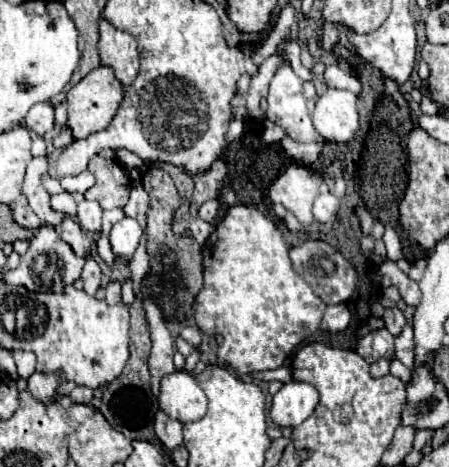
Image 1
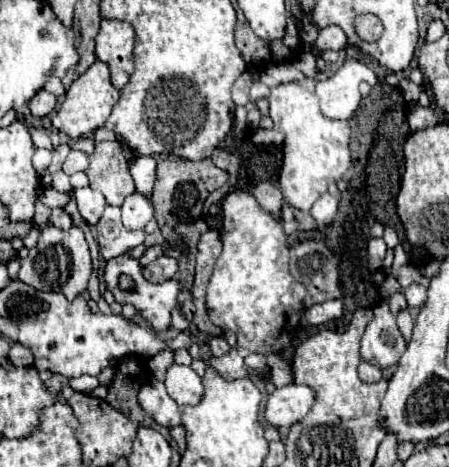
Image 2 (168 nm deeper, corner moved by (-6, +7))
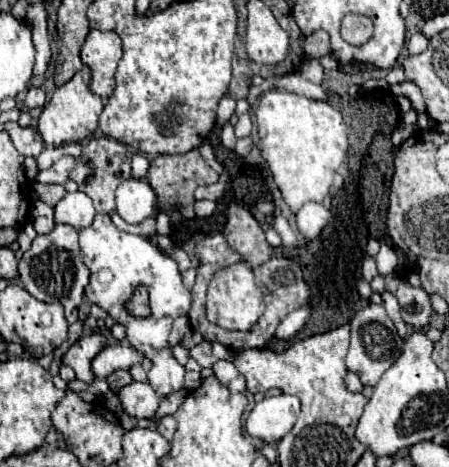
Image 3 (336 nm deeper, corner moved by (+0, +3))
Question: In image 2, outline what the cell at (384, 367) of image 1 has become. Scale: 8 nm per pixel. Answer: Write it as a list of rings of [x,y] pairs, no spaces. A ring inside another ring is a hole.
[[[365,361],[359,363],[357,373],[359,373],[359,379],[365,381],[365,383],[373,383],[373,381],[379,381],[381,379],[381,369],[377,369],[375,365],[365,363]]]

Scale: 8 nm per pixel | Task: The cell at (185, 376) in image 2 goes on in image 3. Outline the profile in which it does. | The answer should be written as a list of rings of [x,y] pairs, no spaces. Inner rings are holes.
[[[97,213],[93,223],[79,231],[79,245],[83,263],[91,271],[91,281],[85,287],[87,299],[103,307],[117,323],[125,325],[127,339],[137,351],[141,351],[143,355],[155,355],[149,357],[153,361],[149,383],[161,397],[183,389],[185,367],[175,361],[167,341],[173,319],[179,315],[187,315],[191,309],[191,293],[181,283],[177,263],[169,255],[163,255],[149,239],[119,231],[107,213]],[[135,285],[147,287],[151,299],[151,317],[131,317],[123,309],[123,303],[131,297]]]

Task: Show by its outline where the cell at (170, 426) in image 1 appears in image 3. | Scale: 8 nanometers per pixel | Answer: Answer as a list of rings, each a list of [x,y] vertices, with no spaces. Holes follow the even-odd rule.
[[[131,383],[123,387],[119,393],[123,409],[135,417],[135,419],[155,419],[155,413],[159,409],[161,397],[153,391],[149,383]]]

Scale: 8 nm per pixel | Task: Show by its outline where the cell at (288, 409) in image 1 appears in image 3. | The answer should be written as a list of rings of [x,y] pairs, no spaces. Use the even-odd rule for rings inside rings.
[[[295,395],[265,397],[249,413],[245,427],[251,437],[259,437],[265,443],[279,441],[295,425],[301,411],[301,401]]]

